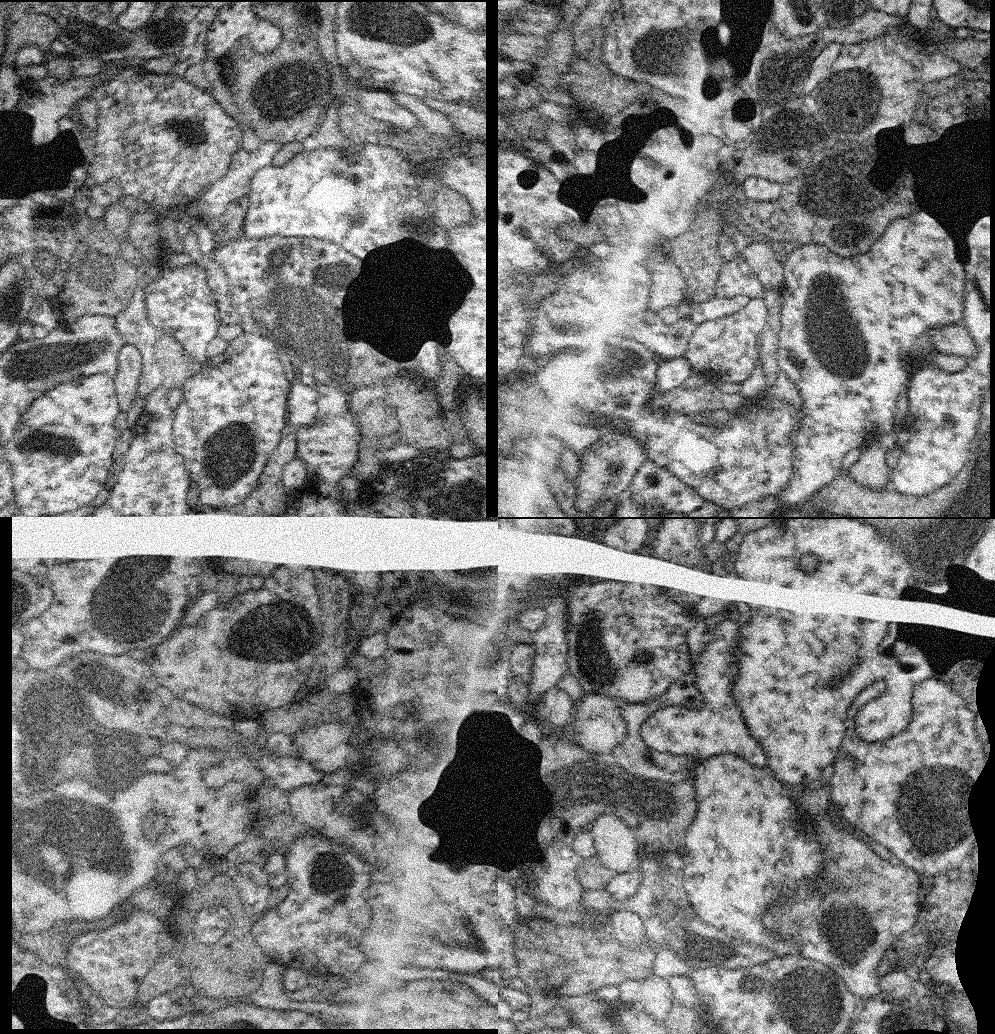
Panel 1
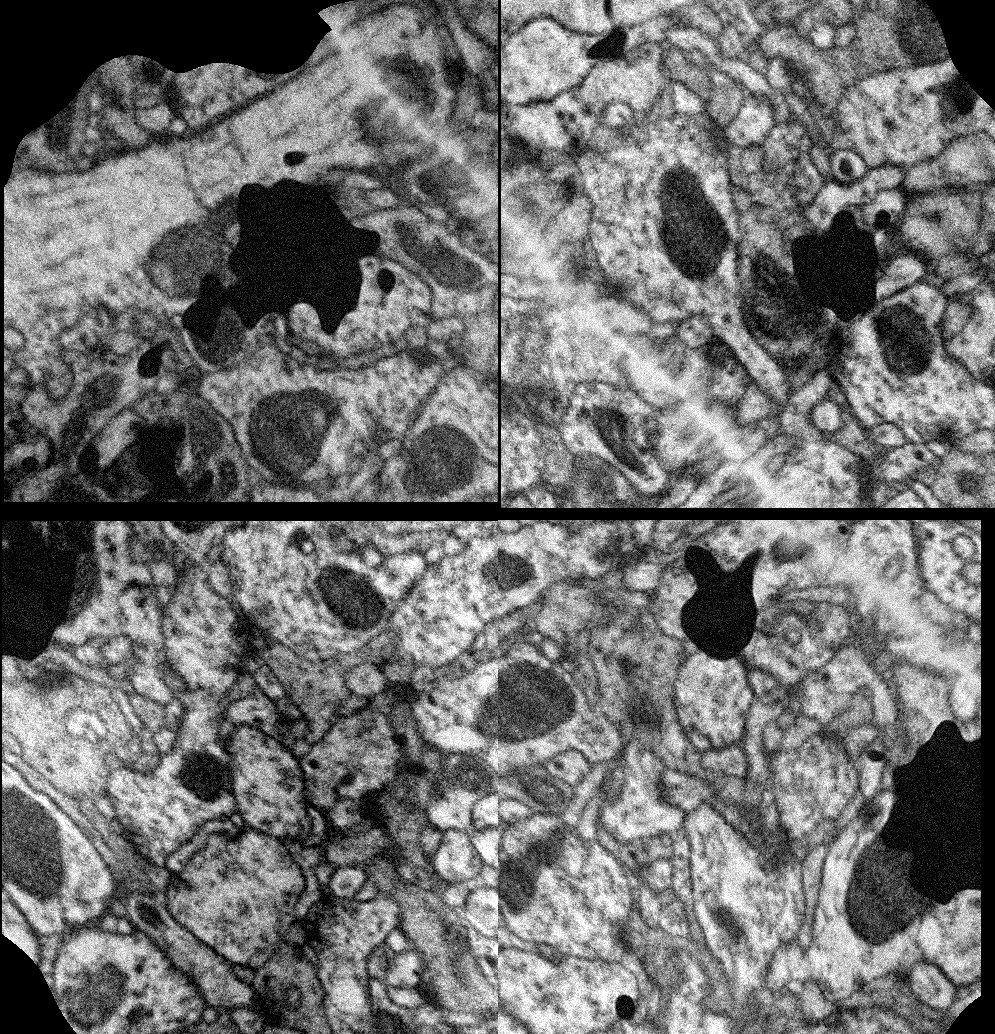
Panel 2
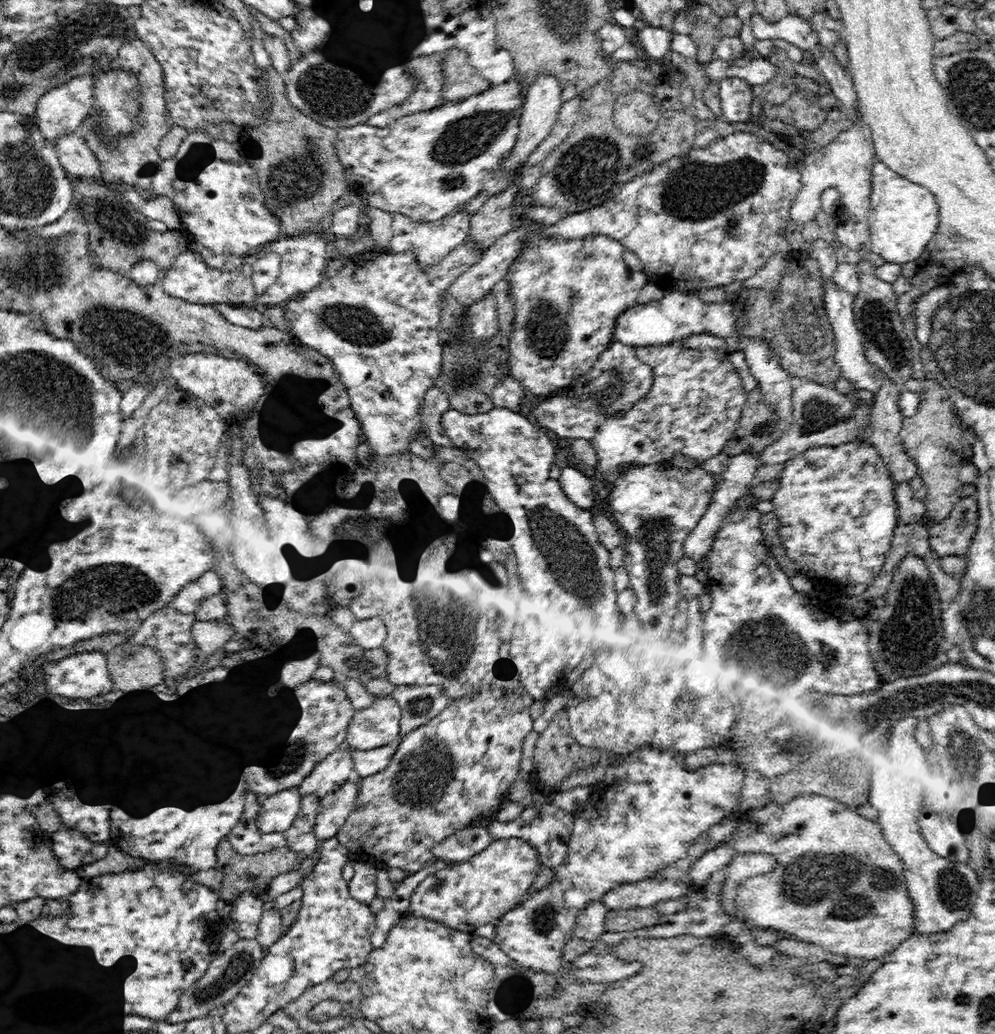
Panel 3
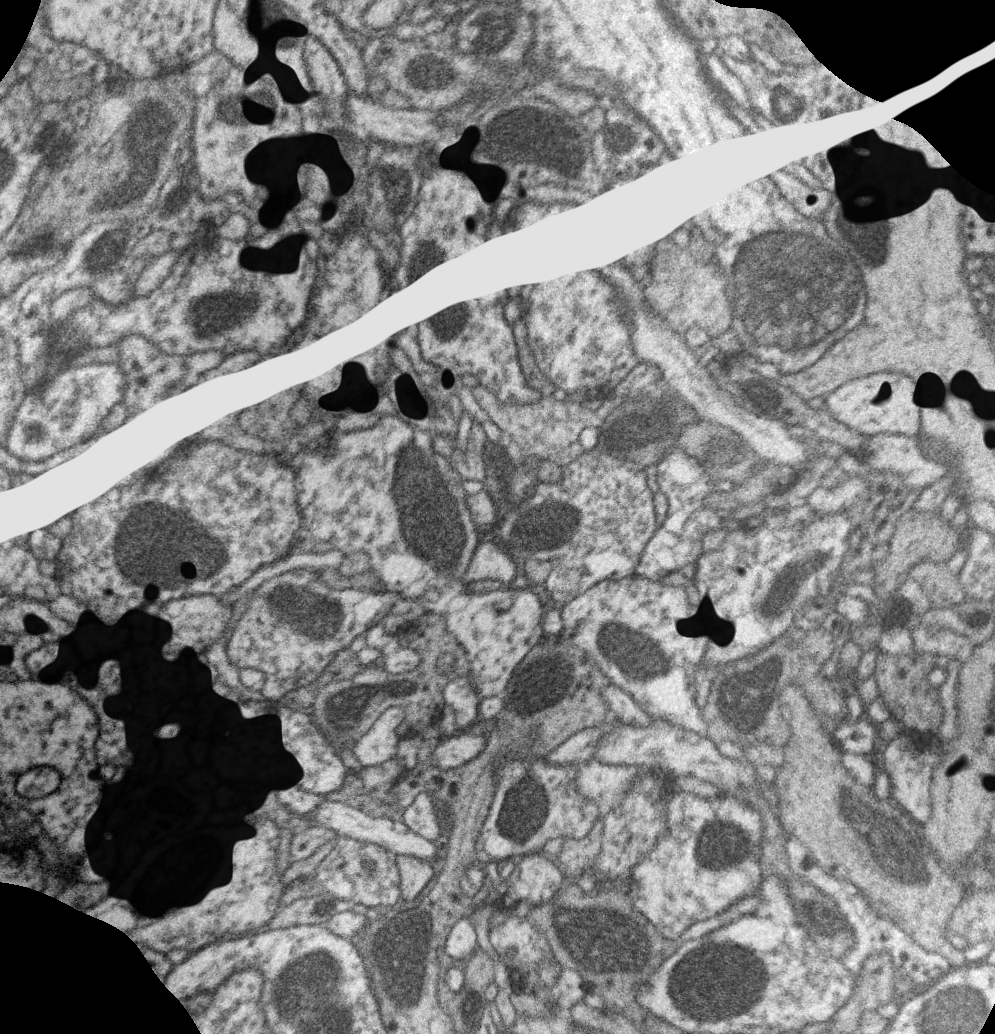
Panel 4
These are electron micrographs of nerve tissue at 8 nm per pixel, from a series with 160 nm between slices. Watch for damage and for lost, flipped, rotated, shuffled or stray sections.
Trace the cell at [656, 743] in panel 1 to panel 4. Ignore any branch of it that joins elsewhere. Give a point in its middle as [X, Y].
[5, 727]

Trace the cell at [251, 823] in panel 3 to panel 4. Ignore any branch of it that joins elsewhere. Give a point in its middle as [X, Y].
[27, 643]

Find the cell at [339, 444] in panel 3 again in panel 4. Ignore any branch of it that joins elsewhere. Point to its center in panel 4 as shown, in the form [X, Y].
[457, 750]

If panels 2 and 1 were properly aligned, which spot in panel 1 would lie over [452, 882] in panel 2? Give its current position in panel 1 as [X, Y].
[567, 741]

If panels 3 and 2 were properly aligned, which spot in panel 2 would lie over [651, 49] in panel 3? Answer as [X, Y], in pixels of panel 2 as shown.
[846, 185]

